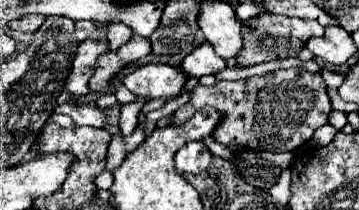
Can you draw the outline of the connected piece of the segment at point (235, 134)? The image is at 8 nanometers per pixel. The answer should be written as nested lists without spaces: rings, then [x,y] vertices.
[[[301,67],[277,69],[261,77],[241,81],[217,81],[213,87],[197,83],[191,91],[191,101],[175,111],[175,125],[185,123],[203,107],[215,107],[223,113],[223,121],[213,133],[219,143],[259,151],[293,151],[301,147],[319,127],[329,123],[329,113],[333,111],[323,77]]]

